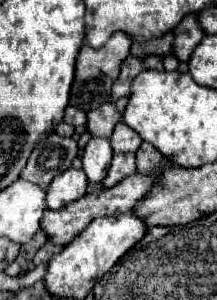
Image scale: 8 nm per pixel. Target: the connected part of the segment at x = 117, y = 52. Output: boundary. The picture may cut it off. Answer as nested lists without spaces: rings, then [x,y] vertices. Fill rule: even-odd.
[[[114,32],[112,38],[98,50],[94,50],[90,44],[84,44],[76,58],[76,76],[74,76],[74,84],[70,92],[70,104],[82,110],[92,110],[108,102],[112,98],[110,88],[118,80],[120,66],[124,58],[130,54],[130,46],[132,46],[132,38],[126,32]]]

